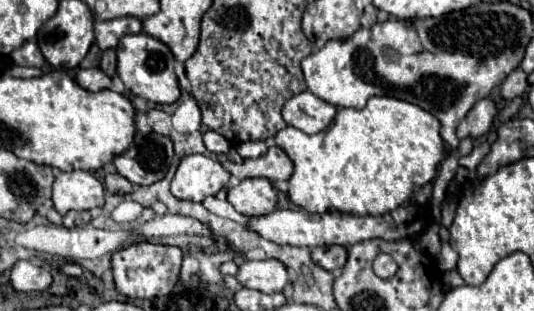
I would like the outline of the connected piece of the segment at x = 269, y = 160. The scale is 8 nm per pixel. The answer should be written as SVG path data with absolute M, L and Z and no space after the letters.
M272 145L266 155L258 157L258 159L246 159L242 165L228 161L224 155L220 155L218 159L238 179L266 177L270 181L288 181L294 171L290 157L276 145Z

